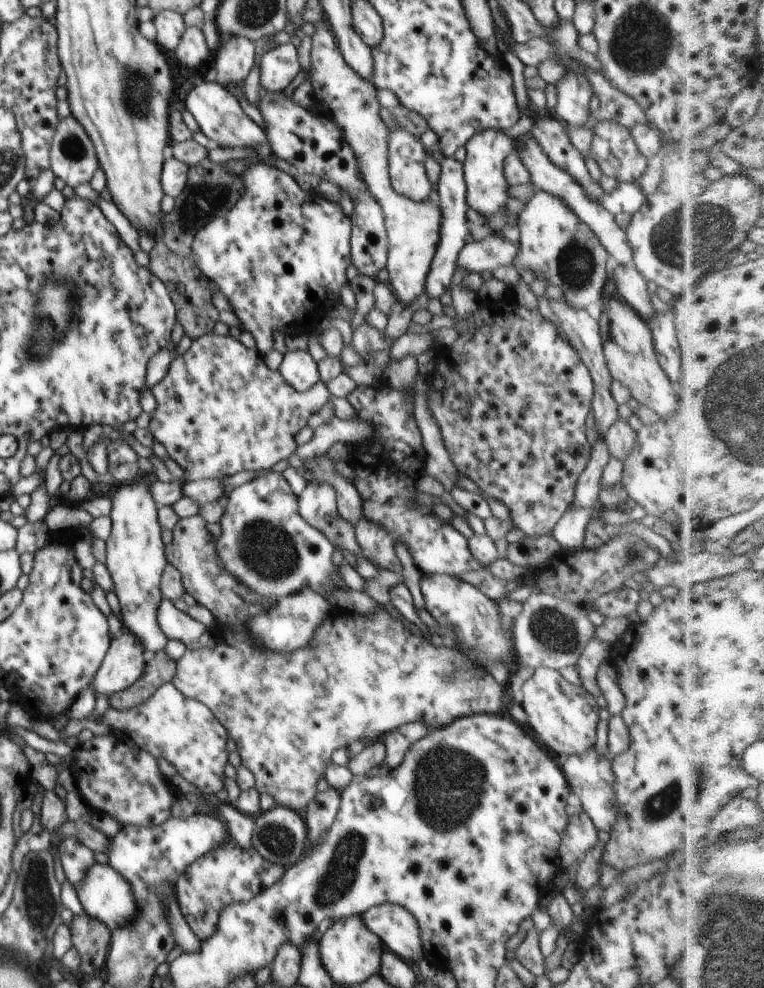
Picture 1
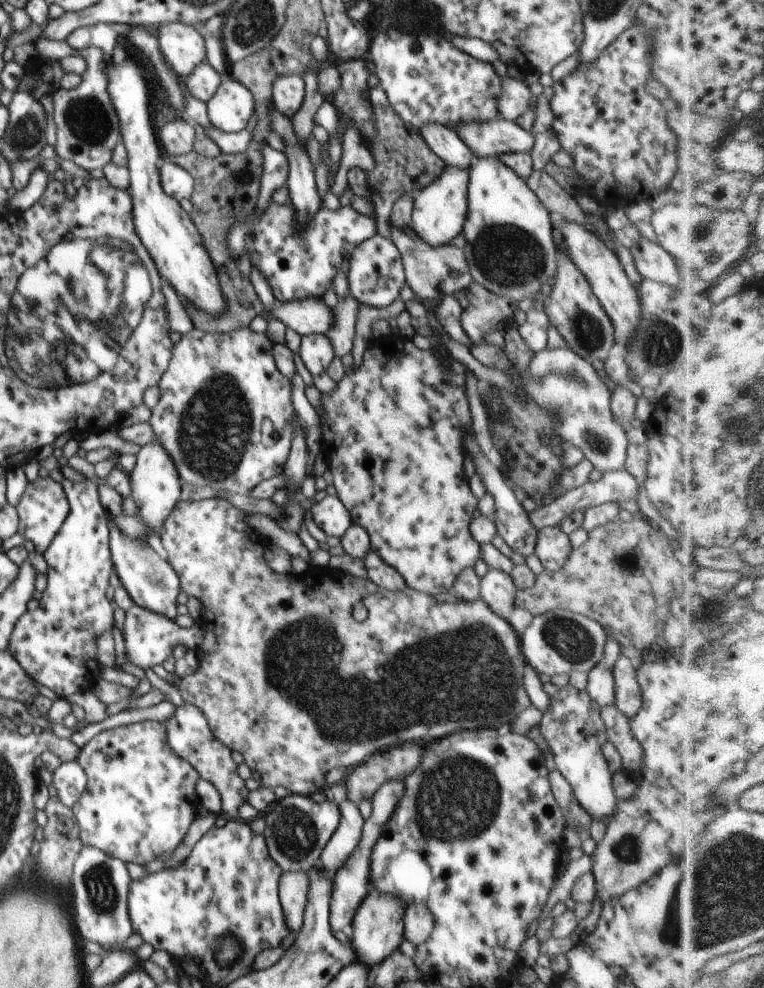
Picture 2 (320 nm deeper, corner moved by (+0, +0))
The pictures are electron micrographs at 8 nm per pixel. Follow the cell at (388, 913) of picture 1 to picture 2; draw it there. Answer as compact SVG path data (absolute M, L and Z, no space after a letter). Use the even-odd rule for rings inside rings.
M410 903L405 910L403 929L406 940L421 945L435 927L435 916L424 903Z

